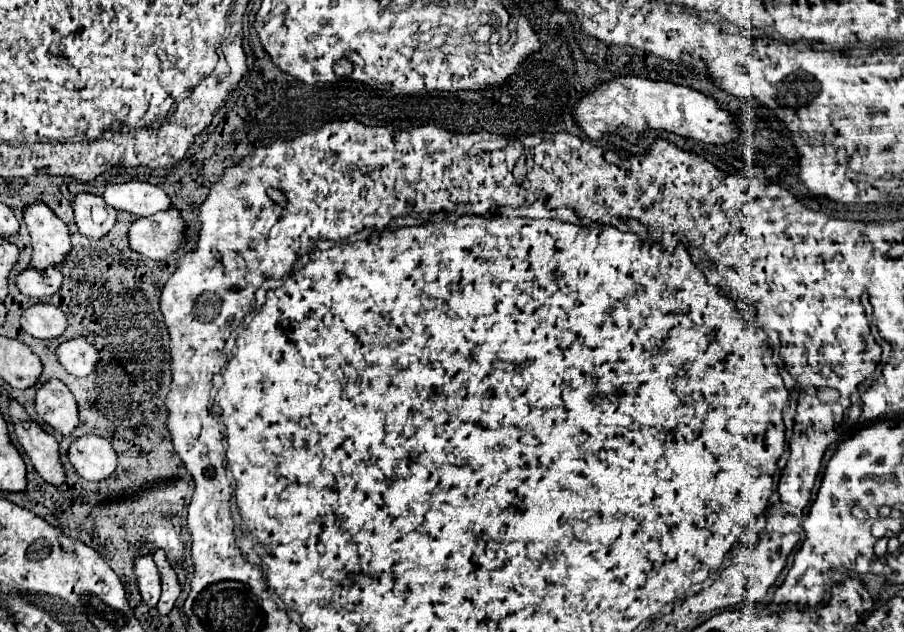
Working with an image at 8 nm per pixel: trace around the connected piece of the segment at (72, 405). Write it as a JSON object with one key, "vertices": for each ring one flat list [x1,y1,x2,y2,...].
{"vertices":[[52,378,38,388,34,406,36,414,62,436,68,436,78,426,76,400,68,386,60,380]]}

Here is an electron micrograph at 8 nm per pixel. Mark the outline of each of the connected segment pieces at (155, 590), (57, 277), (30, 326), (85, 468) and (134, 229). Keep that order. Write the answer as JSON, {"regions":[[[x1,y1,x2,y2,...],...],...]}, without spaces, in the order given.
{"regions":[[[150,554,134,558,134,576,142,600,148,606,156,606,160,598,160,576,158,570,154,568,154,560]],[[26,268,16,276,16,286,22,294,28,294,36,300,50,298,62,284,62,274,56,268,46,268,44,272,36,268]],[[36,302,24,308,20,324,34,338,56,338,66,328,66,314,50,302]],[[84,434,68,448,68,458,76,474,84,480,104,480,116,470,116,452,112,444,100,436]],[[170,206,148,218,136,218,128,226,130,248,152,260,166,260,170,252,184,244,184,220,180,212]]]}

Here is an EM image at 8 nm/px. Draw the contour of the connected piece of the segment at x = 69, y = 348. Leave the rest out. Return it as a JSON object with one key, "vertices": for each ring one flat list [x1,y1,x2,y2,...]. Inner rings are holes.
{"vertices":[[84,338,62,342,56,348,56,356,58,356,58,362,64,366,64,370,78,378,92,374,94,364,98,362,96,348]]}

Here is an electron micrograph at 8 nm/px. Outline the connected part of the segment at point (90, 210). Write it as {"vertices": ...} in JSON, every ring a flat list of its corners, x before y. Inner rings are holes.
{"vertices":[[80,192,74,198,74,222,82,236,90,240,100,240,112,230,116,222,116,210,110,208,102,196]]}

